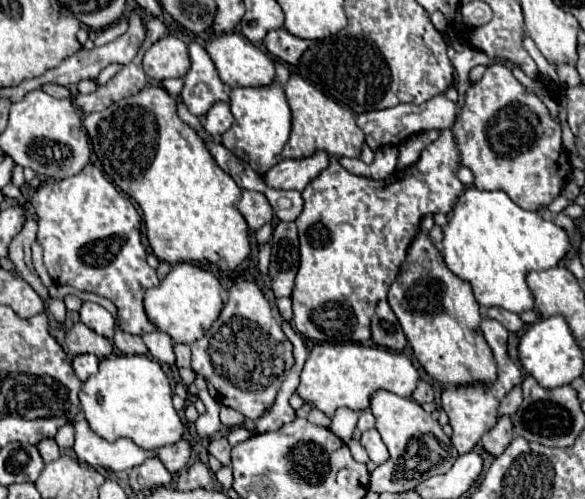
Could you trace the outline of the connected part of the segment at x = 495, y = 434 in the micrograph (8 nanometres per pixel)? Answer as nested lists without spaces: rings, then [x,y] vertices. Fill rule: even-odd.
[[[500,416],[498,424],[482,436],[482,444],[484,448],[492,454],[498,456],[504,452],[504,448],[512,442],[514,438],[514,426],[512,426],[512,418],[510,416]]]

